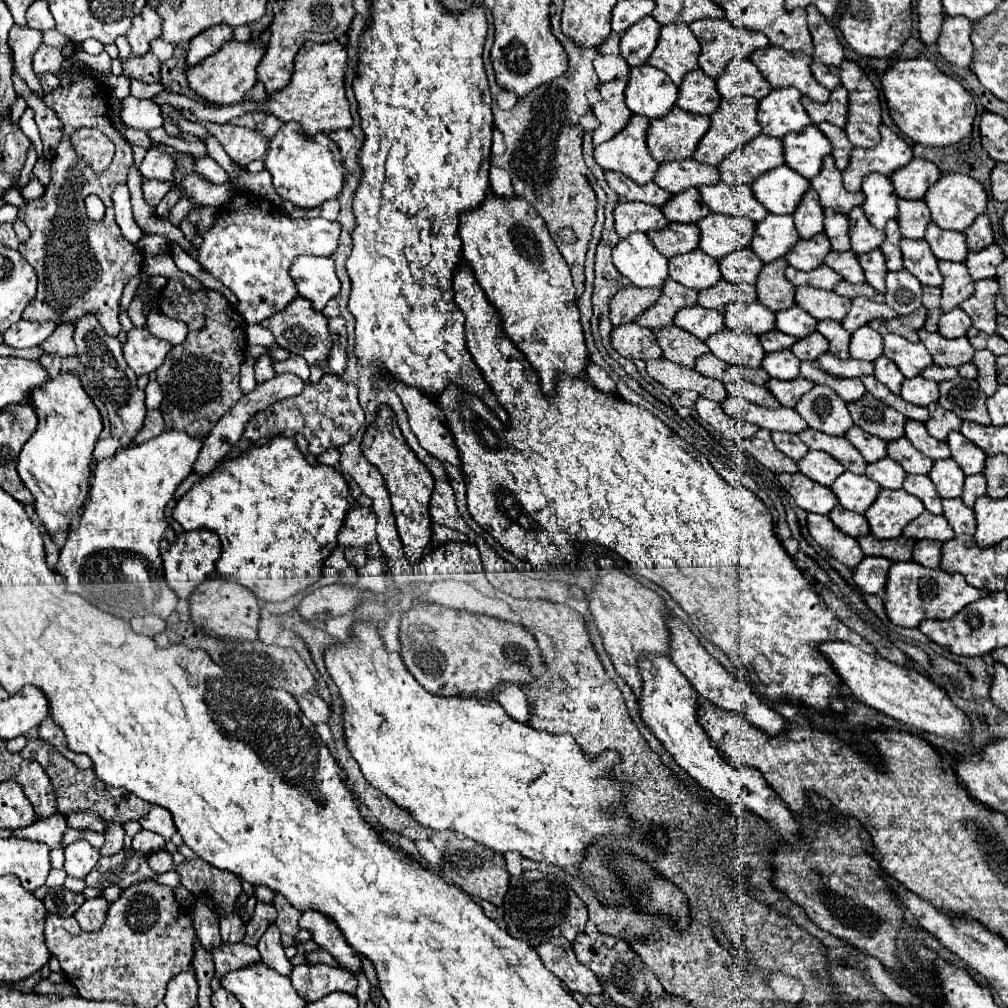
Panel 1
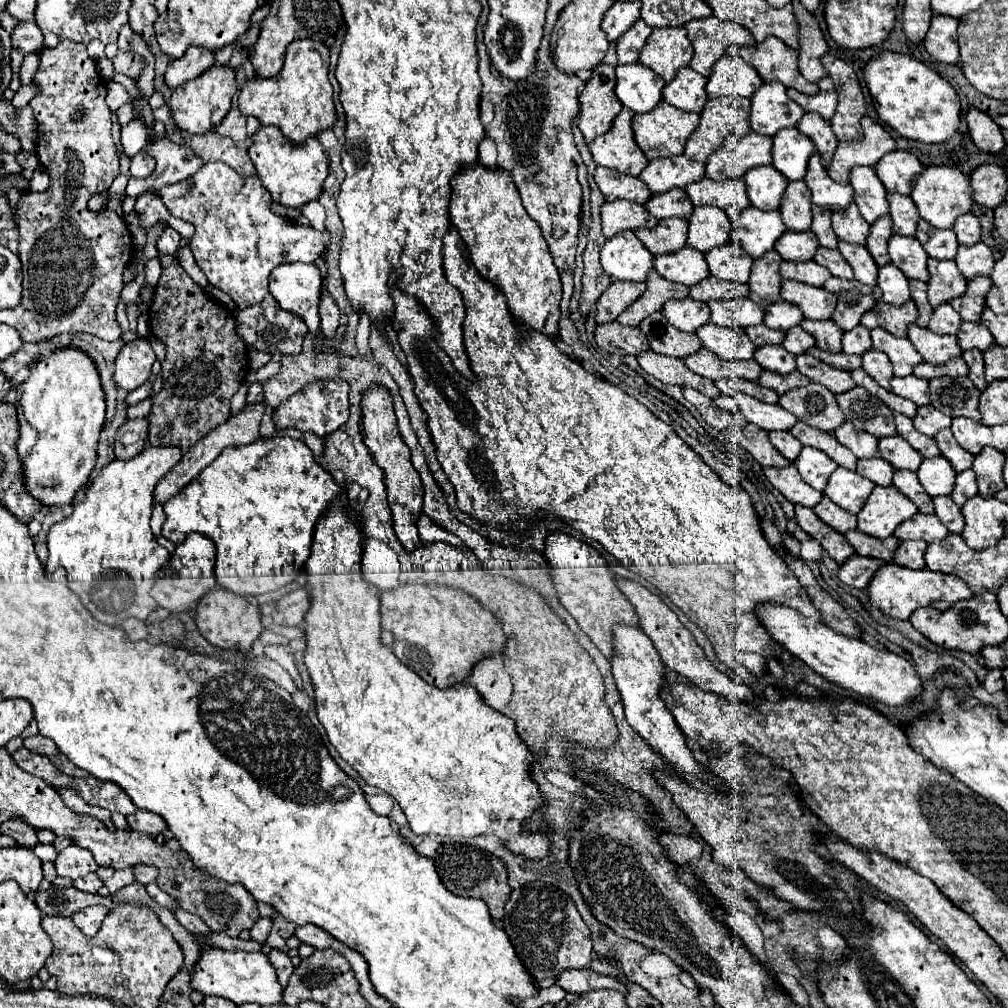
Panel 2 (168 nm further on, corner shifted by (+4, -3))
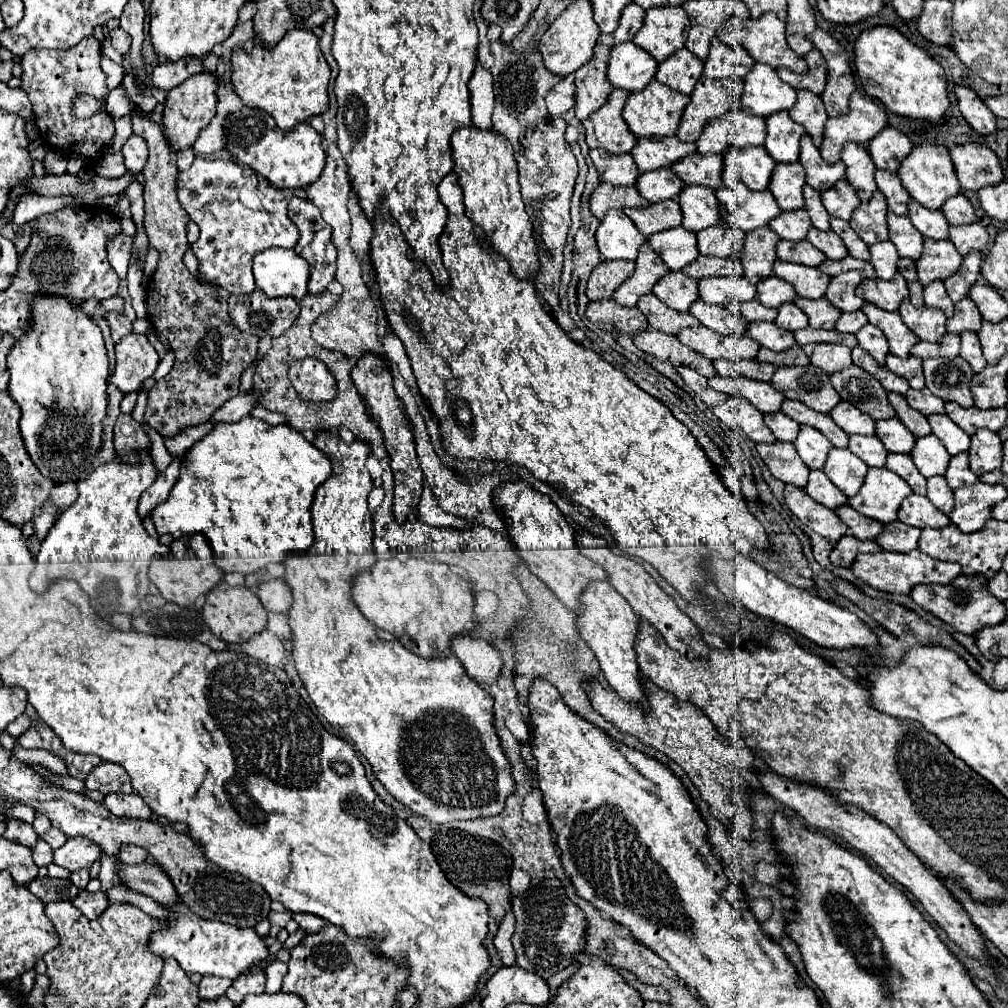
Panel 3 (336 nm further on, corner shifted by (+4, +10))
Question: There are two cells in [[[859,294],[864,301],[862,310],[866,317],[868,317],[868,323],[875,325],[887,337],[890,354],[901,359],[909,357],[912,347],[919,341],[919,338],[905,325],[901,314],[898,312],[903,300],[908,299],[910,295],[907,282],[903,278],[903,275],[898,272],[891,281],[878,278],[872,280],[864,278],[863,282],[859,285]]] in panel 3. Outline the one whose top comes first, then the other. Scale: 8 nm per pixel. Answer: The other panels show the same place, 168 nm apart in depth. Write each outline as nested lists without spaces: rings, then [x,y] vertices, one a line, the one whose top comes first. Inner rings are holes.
[[[898,272],[891,281],[864,278],[859,285],[859,294],[864,302],[872,303],[885,311],[898,312],[899,306],[909,298],[910,292],[903,275]]]
[[[864,302],[863,313],[868,317],[868,323],[875,325],[887,337],[890,354],[905,359],[910,356],[912,347],[919,338],[905,325],[899,312],[889,312]]]

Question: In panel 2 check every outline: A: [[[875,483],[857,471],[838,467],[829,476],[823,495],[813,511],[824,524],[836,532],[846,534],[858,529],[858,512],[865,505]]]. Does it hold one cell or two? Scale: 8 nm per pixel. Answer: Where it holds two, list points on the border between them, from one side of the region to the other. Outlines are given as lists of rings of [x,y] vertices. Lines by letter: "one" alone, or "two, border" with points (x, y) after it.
A: two, border (823, 494), (839, 505), (855, 515)

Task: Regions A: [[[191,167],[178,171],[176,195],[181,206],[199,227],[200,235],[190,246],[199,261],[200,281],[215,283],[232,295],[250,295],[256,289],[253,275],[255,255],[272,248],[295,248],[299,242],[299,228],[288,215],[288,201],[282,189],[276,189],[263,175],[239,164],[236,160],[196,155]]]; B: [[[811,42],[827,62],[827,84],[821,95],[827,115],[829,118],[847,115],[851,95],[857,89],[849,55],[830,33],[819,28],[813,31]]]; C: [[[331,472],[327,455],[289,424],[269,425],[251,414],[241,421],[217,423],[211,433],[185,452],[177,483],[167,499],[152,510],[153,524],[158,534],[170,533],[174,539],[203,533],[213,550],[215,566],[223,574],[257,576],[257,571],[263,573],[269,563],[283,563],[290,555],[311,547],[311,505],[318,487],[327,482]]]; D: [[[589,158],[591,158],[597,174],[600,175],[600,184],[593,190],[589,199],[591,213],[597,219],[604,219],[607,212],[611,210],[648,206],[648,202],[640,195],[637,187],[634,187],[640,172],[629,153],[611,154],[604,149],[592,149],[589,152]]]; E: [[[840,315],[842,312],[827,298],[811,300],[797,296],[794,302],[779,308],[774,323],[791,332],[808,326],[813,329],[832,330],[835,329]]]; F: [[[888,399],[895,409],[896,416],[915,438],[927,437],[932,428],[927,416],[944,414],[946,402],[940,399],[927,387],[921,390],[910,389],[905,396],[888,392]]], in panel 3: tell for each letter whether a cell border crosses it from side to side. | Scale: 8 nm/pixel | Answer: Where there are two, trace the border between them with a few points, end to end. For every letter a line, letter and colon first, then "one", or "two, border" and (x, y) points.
A: one
B: one
C: one
D: two, border (600, 182), (604, 181), (619, 186), (633, 186)
E: two, border (794, 302), (806, 314), (809, 325)
F: two, border (905, 396), (904, 398), (913, 408), (926, 416)

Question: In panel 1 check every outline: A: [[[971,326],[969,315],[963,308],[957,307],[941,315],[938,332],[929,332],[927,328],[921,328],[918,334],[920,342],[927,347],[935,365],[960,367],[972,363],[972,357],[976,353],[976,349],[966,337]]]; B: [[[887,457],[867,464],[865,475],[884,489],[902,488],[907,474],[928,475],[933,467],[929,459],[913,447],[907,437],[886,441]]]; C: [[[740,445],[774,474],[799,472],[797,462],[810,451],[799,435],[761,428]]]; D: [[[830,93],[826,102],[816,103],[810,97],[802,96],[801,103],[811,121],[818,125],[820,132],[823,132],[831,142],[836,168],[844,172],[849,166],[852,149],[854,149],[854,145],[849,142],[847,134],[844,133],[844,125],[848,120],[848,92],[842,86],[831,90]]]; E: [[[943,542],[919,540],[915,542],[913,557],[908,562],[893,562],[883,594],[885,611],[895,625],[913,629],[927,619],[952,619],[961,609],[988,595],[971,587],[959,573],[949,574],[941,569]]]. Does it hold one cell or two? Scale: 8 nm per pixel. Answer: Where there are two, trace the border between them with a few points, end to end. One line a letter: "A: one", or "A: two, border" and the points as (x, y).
A: two, border (938, 332), (947, 338), (965, 336)
B: two, border (887, 456), (892, 458), (907, 473)
C: two, border (770, 432), (772, 442), (796, 462)
D: two, border (817, 124), (825, 121), (843, 128)
E: two, border (912, 560), (924, 566), (940, 568)

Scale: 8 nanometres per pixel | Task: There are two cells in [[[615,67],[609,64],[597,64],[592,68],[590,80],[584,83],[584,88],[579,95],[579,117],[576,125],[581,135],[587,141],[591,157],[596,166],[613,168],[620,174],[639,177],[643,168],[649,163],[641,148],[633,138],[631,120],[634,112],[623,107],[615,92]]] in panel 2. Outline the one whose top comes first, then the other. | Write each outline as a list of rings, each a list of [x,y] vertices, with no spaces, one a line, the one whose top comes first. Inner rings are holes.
[[[602,63],[592,68],[590,80],[584,83],[576,125],[588,143],[609,131],[613,119],[624,108],[616,96],[615,83],[615,67]]]
[[[623,108],[613,119],[611,129],[587,143],[596,166],[613,168],[620,174],[639,177],[649,163],[633,138],[631,120],[634,112]]]

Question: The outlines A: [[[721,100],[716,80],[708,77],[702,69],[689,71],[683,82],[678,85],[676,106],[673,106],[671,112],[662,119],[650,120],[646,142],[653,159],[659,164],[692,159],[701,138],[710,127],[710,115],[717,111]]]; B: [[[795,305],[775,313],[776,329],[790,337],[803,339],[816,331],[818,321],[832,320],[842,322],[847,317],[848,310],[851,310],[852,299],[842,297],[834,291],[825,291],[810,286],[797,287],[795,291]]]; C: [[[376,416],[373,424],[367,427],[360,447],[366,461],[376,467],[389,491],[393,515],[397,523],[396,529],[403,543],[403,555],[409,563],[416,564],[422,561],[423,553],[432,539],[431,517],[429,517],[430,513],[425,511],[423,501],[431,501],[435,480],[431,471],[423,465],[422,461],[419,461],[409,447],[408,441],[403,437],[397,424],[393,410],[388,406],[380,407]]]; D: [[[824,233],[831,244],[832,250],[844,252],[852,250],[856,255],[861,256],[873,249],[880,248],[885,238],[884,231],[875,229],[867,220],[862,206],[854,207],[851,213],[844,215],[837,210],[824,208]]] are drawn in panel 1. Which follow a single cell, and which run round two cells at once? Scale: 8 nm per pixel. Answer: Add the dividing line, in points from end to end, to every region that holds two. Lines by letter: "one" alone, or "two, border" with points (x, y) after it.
A: two, border (676, 106), (680, 106), (690, 112), (709, 116)
B: two, border (796, 305), (806, 310), (817, 321)
C: one
D: two, border (848, 215), (848, 236), (852, 249)

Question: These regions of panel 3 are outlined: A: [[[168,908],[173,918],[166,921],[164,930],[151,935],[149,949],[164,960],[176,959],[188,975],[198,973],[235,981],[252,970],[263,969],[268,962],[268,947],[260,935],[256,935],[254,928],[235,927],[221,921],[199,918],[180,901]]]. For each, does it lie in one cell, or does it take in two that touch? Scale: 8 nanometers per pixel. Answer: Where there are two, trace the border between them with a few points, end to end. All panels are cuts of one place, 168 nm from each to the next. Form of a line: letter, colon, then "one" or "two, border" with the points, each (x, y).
A: one

